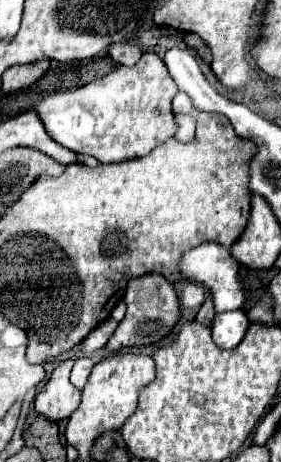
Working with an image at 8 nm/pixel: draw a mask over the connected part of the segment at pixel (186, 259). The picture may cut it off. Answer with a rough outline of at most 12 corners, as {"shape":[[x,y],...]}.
{"shape":[[217,241],[181,257],[183,279],[211,289],[217,313],[245,307],[239,263]]}

